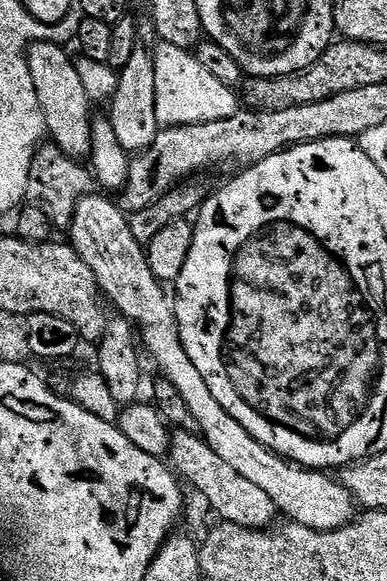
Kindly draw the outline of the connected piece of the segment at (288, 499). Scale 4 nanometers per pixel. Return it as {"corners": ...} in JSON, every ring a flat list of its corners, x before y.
{"corners":[[100,194,88,195,77,202,77,208,67,232,68,242,77,250,79,257,83,257,83,261,87,261,87,269,91,269,91,273,95,273,100,294,104,298,106,295,121,310,118,312,135,325,139,332,140,346,144,350,146,347,153,354,154,361,161,366,160,374,163,378,171,381,171,385,175,385,175,389,179,389,179,397,183,397,183,405,187,405,187,409,191,409,191,417,195,417,200,437,205,440,207,445,211,445,211,449,215,449,215,453,219,453,219,457,223,457,223,461,227,461,227,465,231,465,231,469,237,470,246,481,259,485,259,489,263,489,263,493,267,493,267,497,271,497,271,501,275,501,278,512,282,516,285,515,286,520,316,531,334,531,352,523,359,508,354,503,349,490,341,482,336,478,328,479,325,476,328,474,324,470,302,469,297,464,284,459,282,455,277,455,270,447,265,447,259,441,255,441,255,437,251,437,251,433,247,433,247,429,243,429,243,425,239,425,239,421,235,421,235,417,231,417,227,413,227,409,223,409,223,405,219,405,219,401,215,401,215,397,211,397,211,389,207,389,207,381,203,381,203,373,199,373,199,369,195,369,191,357,187,357,187,349,183,345,179,333,174,304,171,302,170,296,169,299,165,296,166,288,151,273,149,262,145,256,146,248,141,246,139,241,135,241,134,235,131,234,126,212,122,211,114,200,112,203,111,200,104,199,104,197,109,197]]}

